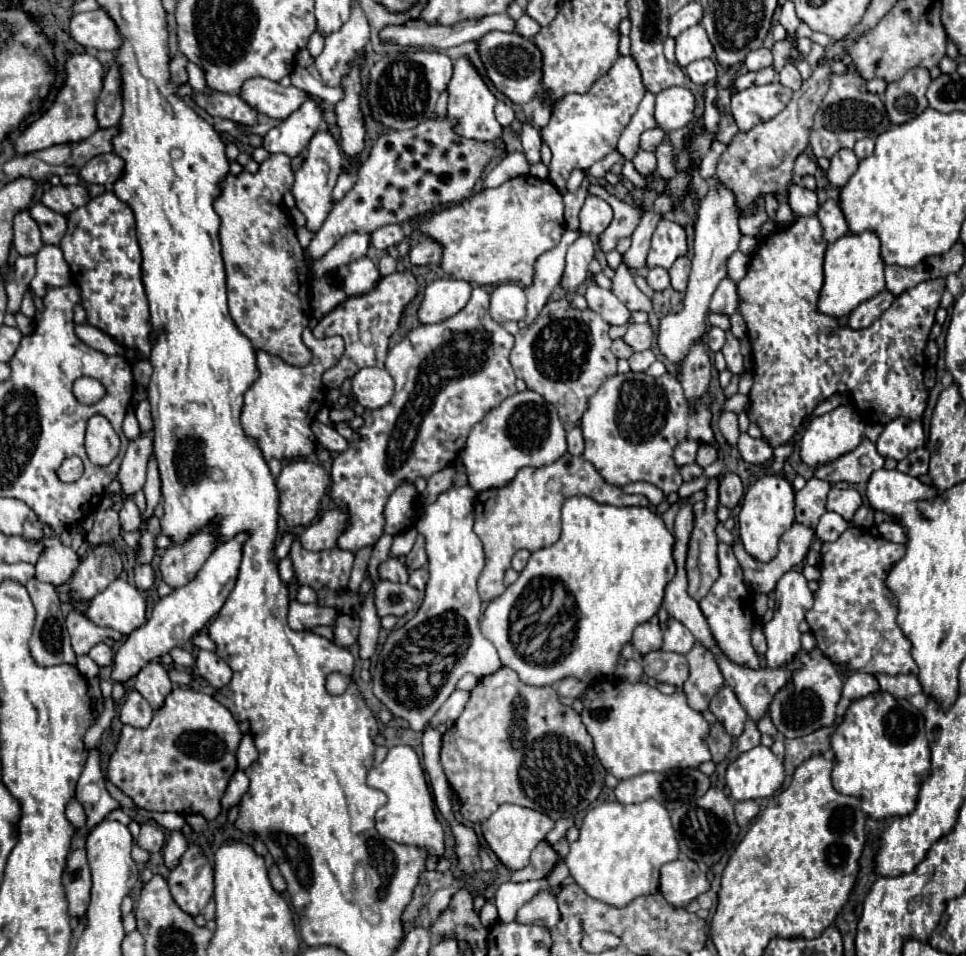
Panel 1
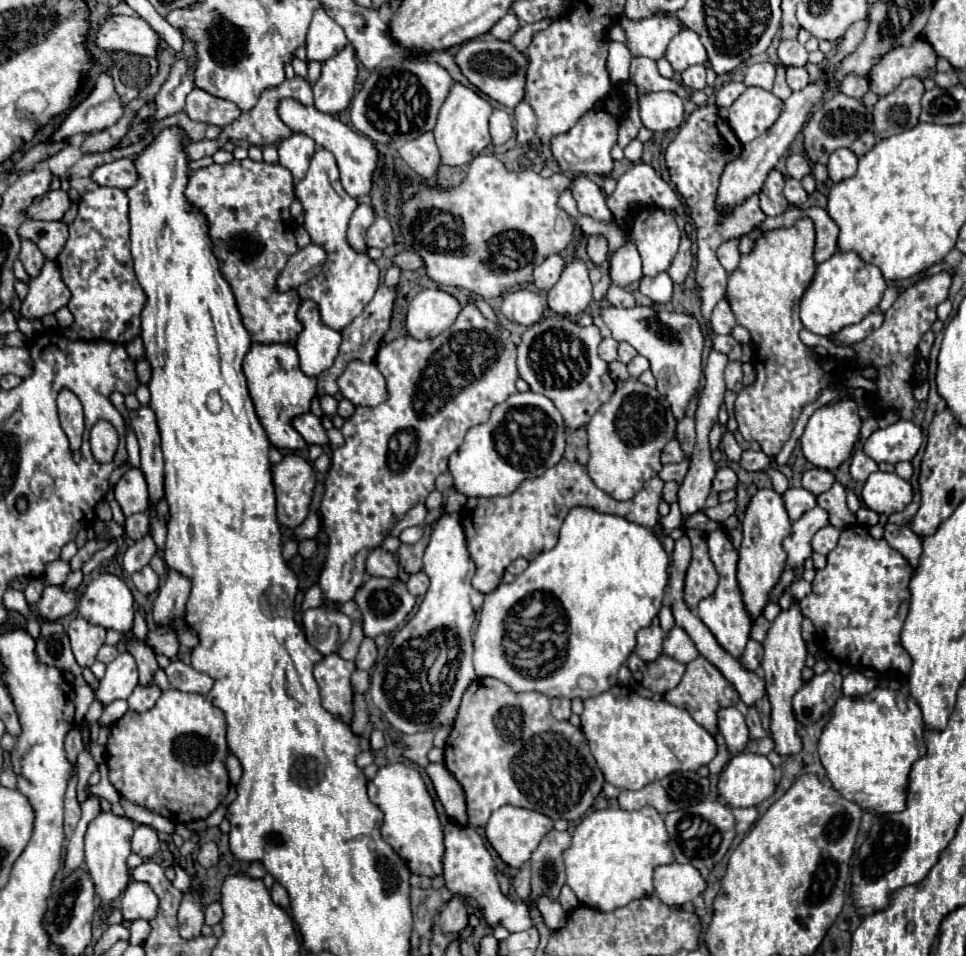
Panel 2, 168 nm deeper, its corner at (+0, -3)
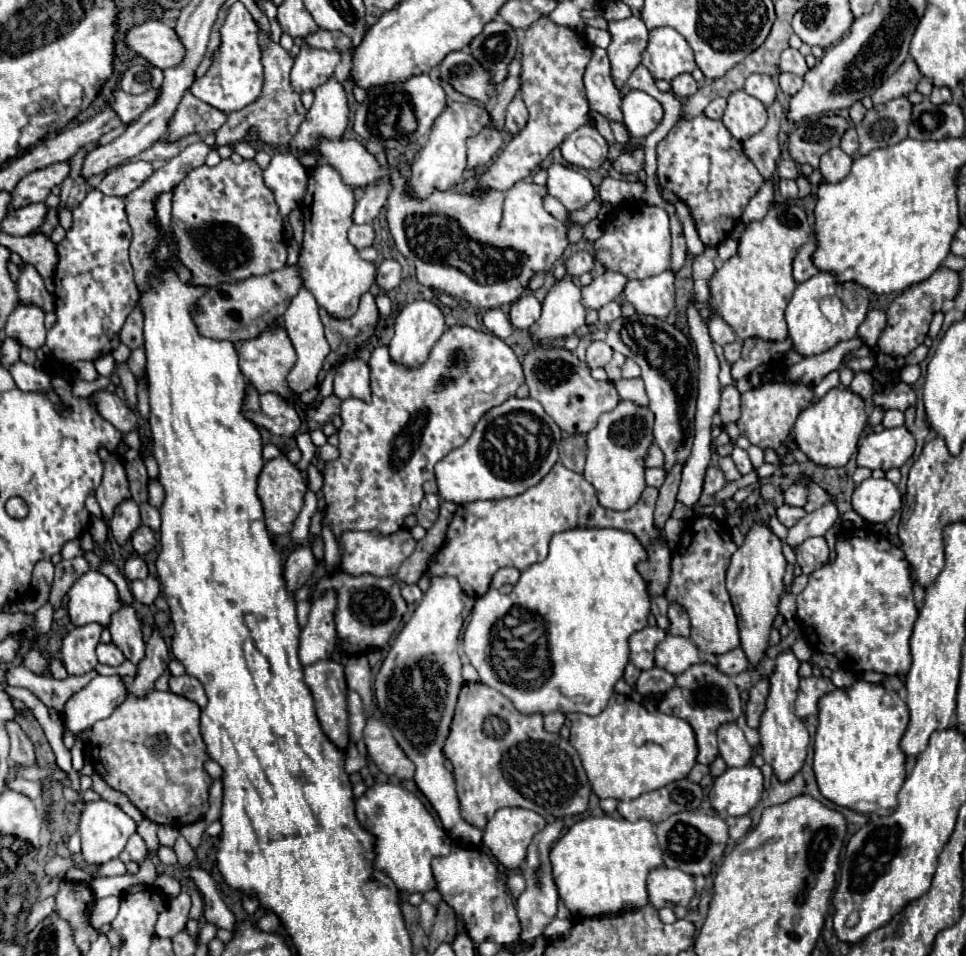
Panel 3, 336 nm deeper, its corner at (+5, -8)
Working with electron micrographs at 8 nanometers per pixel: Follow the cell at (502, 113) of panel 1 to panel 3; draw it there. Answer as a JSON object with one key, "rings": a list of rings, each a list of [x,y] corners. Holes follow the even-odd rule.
{"rings":[[[486,125],[480,135],[468,139],[468,167],[476,169],[486,165],[502,147],[506,139],[506,131]]]}

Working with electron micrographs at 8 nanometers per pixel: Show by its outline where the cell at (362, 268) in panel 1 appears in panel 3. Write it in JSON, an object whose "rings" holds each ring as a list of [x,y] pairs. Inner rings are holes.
{"rings":[[[320,161],[308,171],[308,185],[302,199],[304,241],[298,265],[302,269],[304,287],[314,295],[316,303],[334,319],[350,319],[358,311],[360,297],[370,291],[376,281],[376,267],[358,255],[358,249],[348,241],[348,227],[352,225],[354,193],[344,185],[338,171]]]}

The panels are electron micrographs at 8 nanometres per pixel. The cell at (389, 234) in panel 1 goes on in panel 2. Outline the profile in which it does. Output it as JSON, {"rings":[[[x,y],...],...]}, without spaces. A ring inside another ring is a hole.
{"rings":[[[377,218],[367,234],[365,234],[365,244],[367,246],[373,246],[373,248],[387,248],[393,244],[393,232],[391,232],[391,224],[387,218]]]}

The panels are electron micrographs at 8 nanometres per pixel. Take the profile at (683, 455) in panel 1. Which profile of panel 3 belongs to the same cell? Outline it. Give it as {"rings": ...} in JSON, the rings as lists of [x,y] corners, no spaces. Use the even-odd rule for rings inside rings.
{"rings":[[[658,445],[650,447],[650,453],[646,455],[646,467],[664,467],[664,453]]]}

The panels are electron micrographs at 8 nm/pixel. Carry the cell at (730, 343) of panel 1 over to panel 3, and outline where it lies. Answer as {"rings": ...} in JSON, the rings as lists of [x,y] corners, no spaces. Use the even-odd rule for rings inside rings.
{"rings":[[[728,385],[722,389],[722,401],[718,413],[722,417],[722,425],[736,421],[740,417],[740,393],[736,385]]]}

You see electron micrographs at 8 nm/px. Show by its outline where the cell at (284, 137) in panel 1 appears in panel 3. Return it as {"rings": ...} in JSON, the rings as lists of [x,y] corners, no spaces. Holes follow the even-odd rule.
{"rings":[[[292,151],[276,153],[264,171],[266,185],[274,191],[276,203],[280,207],[280,213],[284,217],[284,225],[288,229],[288,213],[300,205],[300,199],[304,195],[308,171],[298,161],[298,155]]]}

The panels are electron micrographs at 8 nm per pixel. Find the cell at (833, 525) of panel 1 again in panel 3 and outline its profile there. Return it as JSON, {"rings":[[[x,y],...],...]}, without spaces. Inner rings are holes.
{"rings":[[[810,537],[796,549],[796,563],[804,571],[804,575],[810,575],[812,571],[820,569],[828,561],[830,549],[824,537]]]}

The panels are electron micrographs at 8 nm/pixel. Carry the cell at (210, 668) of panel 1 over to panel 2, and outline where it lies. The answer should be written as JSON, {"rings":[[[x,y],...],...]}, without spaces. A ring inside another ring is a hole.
{"rings":[[[173,660],[165,668],[165,674],[169,678],[169,686],[175,690],[181,690],[181,692],[195,692],[195,694],[205,696],[213,686],[213,678],[193,670],[191,666],[183,664],[181,660]]]}

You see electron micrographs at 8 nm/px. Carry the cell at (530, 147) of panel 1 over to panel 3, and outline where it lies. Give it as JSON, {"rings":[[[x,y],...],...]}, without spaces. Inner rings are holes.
{"rings":[[[514,97],[506,109],[506,131],[518,135],[528,121],[528,109],[520,97]]]}

